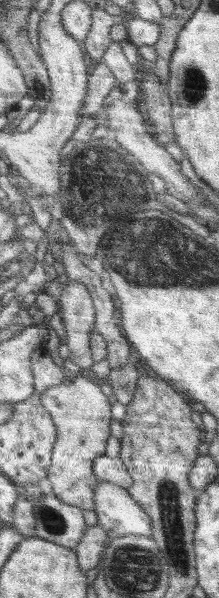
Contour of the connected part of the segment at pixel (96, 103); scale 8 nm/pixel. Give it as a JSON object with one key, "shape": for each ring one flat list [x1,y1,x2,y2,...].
{"shape":[[100,62,92,71,93,74,90,76,90,84,86,92,85,107,82,110,80,122,94,118,98,110,104,106,104,98,114,86,118,85,114,73,106,64]]}

